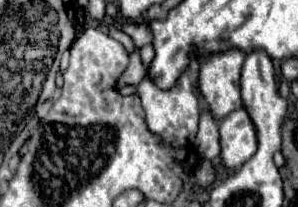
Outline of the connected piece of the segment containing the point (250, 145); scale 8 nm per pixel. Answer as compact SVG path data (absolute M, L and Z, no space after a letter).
M243 108L235 110L223 122L219 122L219 138L219 158L225 170L239 170L239 166L243 166L243 162L247 162L247 158L251 158L257 150L255 128Z

